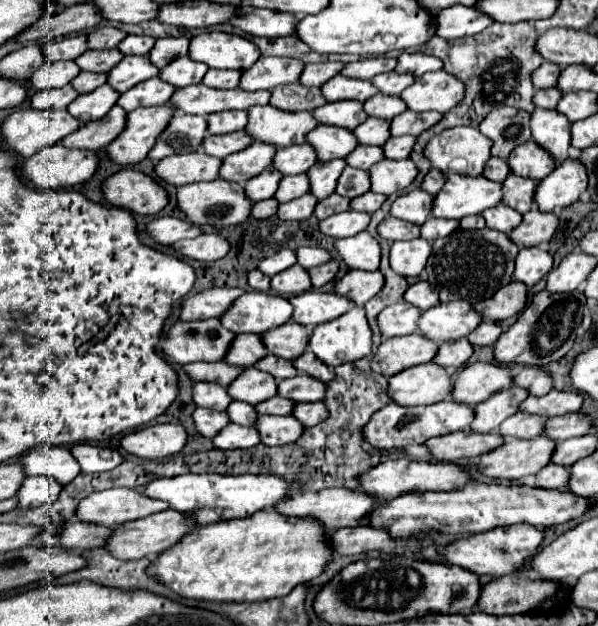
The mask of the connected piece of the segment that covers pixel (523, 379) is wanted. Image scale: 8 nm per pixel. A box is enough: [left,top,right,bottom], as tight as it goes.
[514,367,552,397]

